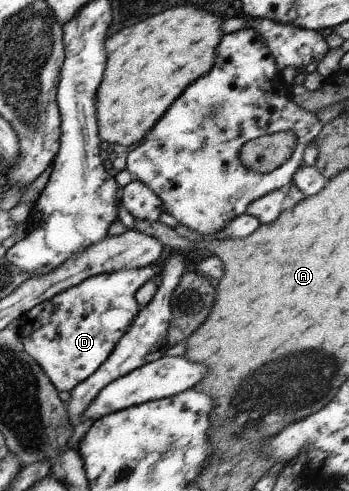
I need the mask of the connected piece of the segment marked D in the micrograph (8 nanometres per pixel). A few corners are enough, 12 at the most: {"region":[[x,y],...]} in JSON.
{"region":[[152,265],[94,275],[18,318],[57,391],[105,361]]}

